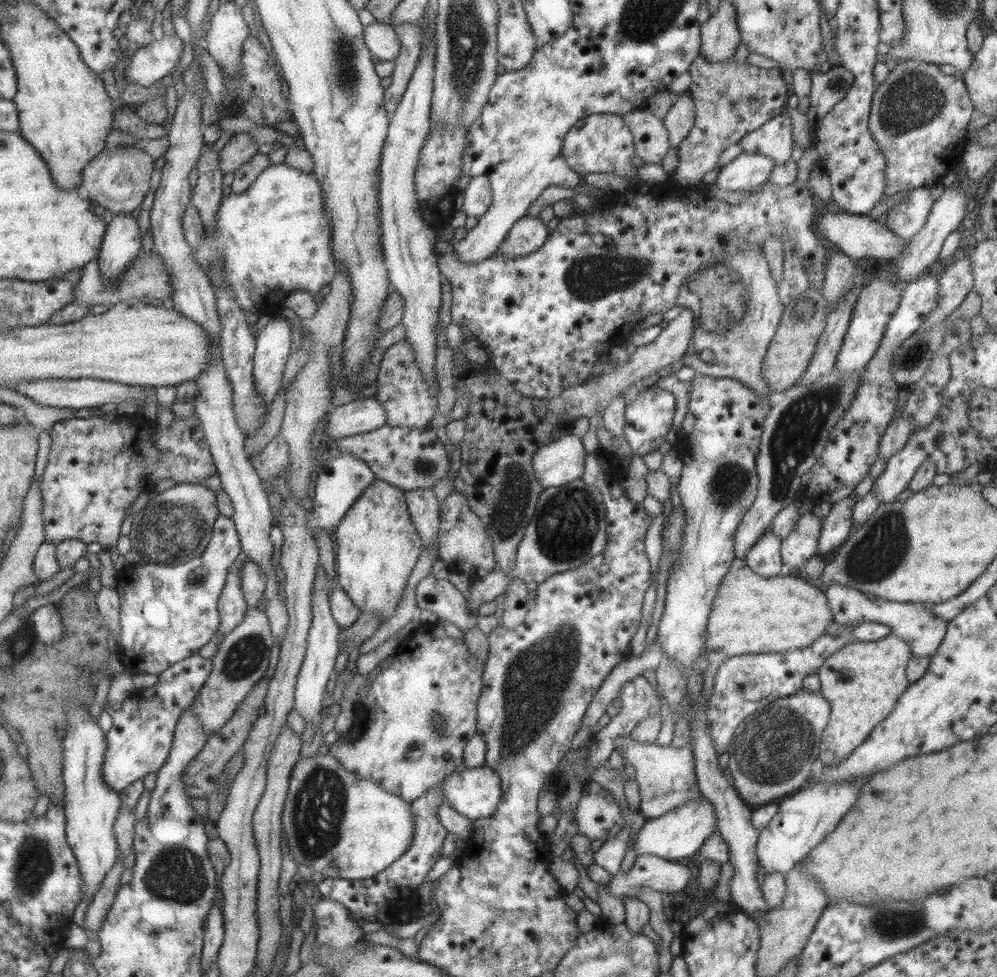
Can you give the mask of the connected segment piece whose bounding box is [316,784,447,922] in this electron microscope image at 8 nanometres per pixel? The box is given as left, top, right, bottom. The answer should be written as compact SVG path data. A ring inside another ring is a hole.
M436 784L423 796L411 801L408 805L412 814L412 839L407 850L387 868L366 879L345 880L324 877L316 884L320 896L343 904L345 908L366 922L377 920L377 910L383 906L393 906L397 910L406 910L406 912L419 906L417 889L435 861L441 857L441 842L447 834L443 825L439 824L436 813L436 808L443 802L445 800L440 794L440 784Z

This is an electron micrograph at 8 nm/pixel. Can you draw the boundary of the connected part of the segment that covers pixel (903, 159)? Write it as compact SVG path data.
M907 59L891 65L887 78L876 85L868 130L886 158L884 196L929 187L954 170L966 144L967 125L974 109L960 73L945 76L935 64Z

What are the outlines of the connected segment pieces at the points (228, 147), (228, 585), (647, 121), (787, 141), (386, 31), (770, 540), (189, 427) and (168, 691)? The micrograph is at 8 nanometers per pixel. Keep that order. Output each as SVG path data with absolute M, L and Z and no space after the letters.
M246 133L234 134L229 142L218 150L218 165L221 172L233 172L241 164L249 159L259 150L258 144Z
M239 555L237 560L229 567L224 587L217 601L219 612L219 627L216 628L218 644L222 643L224 636L227 636L233 628L237 627L246 612L246 600L243 598L239 588L238 568L243 561L249 561L247 557Z
M645 108L633 109L620 117L630 128L634 154L645 164L661 164L670 147L668 133L662 121Z
M785 112L774 116L759 128L745 134L736 144L741 152L762 154L770 158L775 165L790 160L793 148L792 122Z
M377 21L363 28L363 43L379 61L394 63L401 50L393 27Z
M765 530L756 544L749 548L744 562L750 569L764 577L783 574L780 542L771 530Z
M133 414L131 420L121 419L121 416L116 416L111 421L107 421L103 419L103 417L96 415L91 415L87 418L71 416L55 422L53 426L50 426L48 434L51 438L50 449L48 452L47 463L44 467L43 476L40 478L38 485L39 492L41 492L41 520L43 520L44 526L44 541L53 545L57 545L63 540L71 540L71 538L75 538L76 540L85 543L85 545L97 543L101 545L102 549L111 549L111 547L115 548L117 539L120 536L119 527L126 516L125 509L134 502L139 494L152 490L156 484L162 480L171 479L177 482L177 484L186 483L204 485L206 481L209 481L210 478L213 478L214 475L216 475L216 468L211 460L212 456L210 455L210 450L206 443L200 420L195 414L191 414L190 417L174 415L169 427L164 430L159 430L158 426L154 422L145 419L140 414Z
M195 652L160 672L157 682L151 687L139 689L139 694L137 694L137 689L133 694L129 693L124 698L121 708L111 712L112 726L104 736L106 747L104 748L103 762L100 767L102 768L101 776L104 783L113 792L118 793L138 778L143 779L146 774L157 772L158 768L167 760L176 720L185 709L190 708L192 700L197 696L198 690L209 674L211 663L210 659L202 659Z

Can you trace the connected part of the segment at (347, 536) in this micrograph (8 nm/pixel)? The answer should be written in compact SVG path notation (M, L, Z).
M374 479L335 527L335 582L361 613L373 613L381 621L391 617L417 562L421 540L413 528L404 492Z

